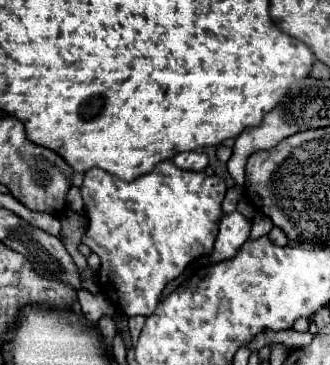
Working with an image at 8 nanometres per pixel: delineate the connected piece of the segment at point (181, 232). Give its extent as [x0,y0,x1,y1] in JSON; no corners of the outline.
[81,160,227,316]

